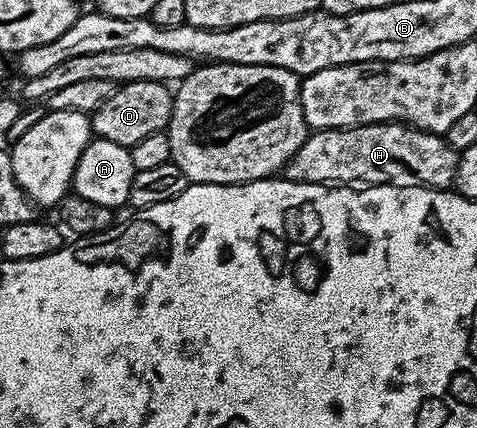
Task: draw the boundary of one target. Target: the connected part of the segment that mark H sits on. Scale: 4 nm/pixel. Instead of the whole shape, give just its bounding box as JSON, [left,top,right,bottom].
[283,122,459,190]

